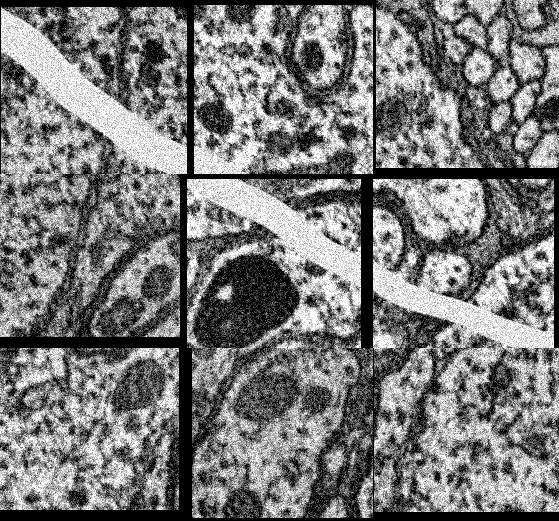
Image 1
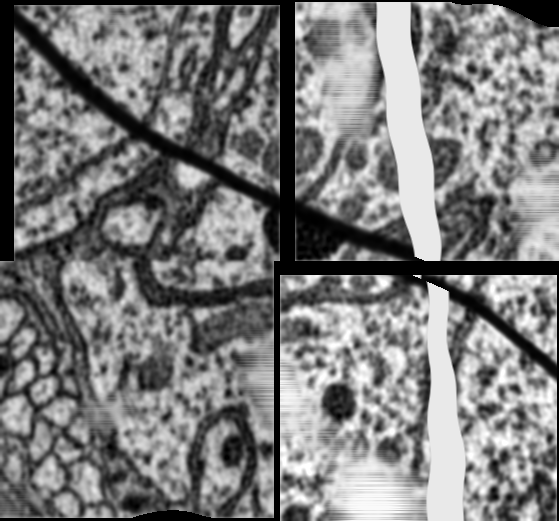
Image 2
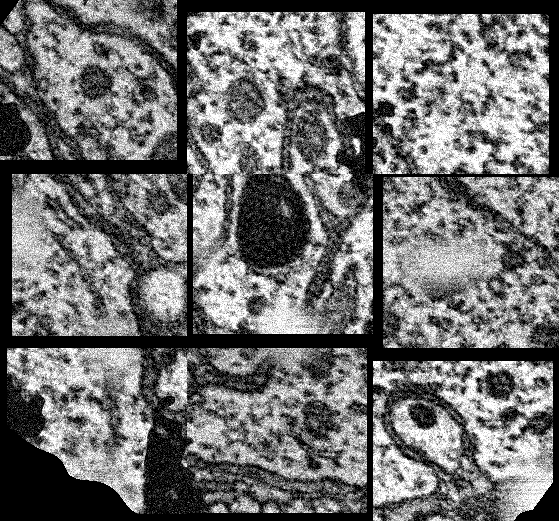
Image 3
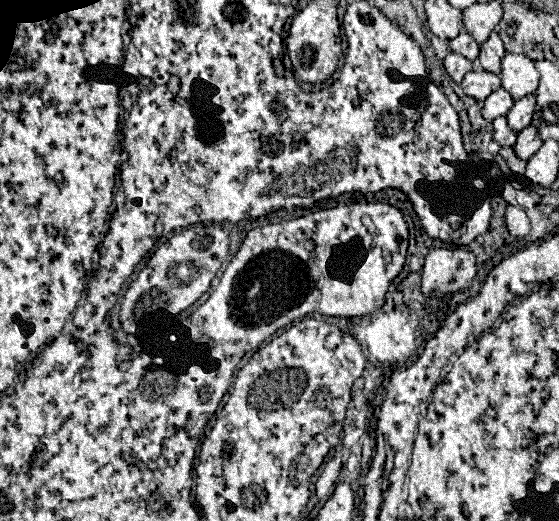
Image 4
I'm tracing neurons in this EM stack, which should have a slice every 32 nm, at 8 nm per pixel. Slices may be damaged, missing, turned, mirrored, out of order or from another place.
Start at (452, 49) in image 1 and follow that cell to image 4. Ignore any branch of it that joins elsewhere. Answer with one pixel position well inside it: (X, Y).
(456, 66)

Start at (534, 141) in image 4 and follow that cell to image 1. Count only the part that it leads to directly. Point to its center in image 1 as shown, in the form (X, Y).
(528, 134)

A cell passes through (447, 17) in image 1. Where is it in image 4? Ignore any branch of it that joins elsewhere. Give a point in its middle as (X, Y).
(447, 23)

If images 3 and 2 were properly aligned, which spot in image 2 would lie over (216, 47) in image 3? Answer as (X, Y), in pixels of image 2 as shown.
(466, 107)

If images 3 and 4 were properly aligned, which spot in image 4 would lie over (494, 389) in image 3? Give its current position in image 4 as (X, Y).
(241, 14)

